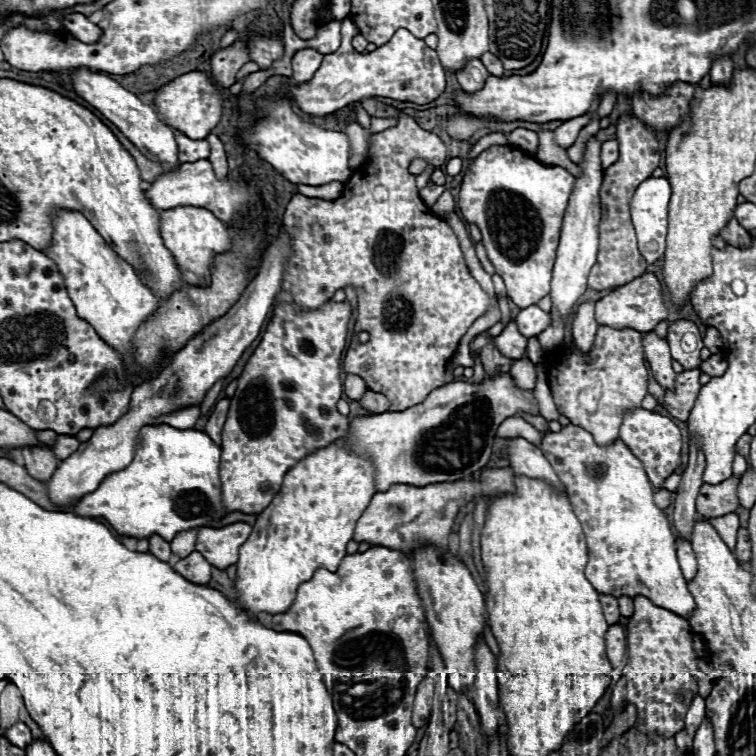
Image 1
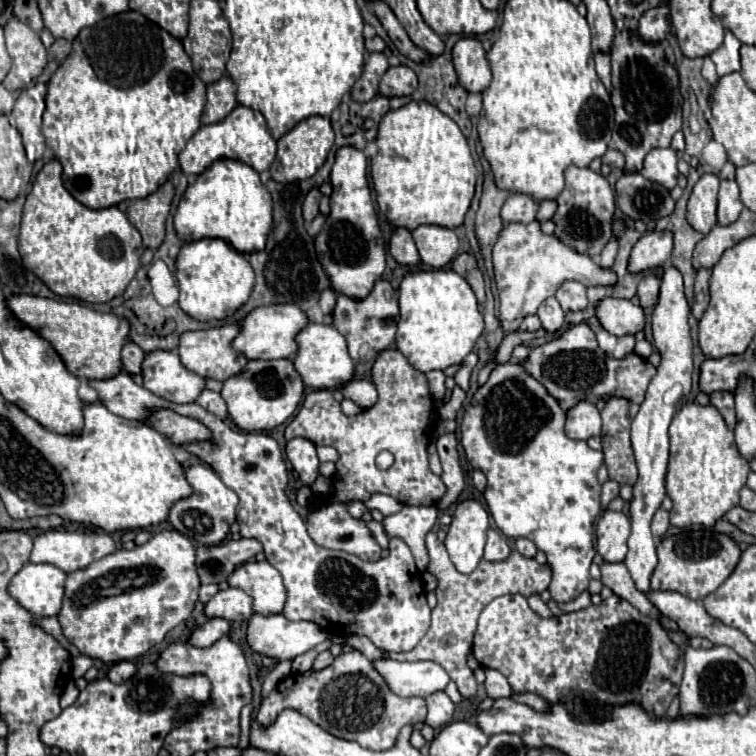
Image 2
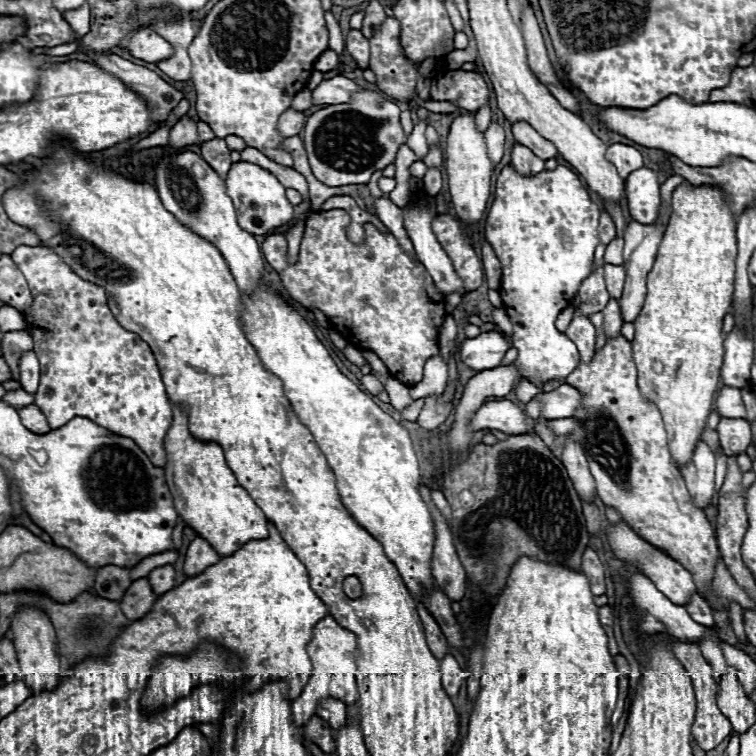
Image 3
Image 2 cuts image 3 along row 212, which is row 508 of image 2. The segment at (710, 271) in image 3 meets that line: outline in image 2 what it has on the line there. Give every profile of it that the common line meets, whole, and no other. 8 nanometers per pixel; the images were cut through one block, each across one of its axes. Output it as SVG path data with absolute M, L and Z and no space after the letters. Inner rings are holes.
M684 404L670 424L670 462L666 472L666 494L674 504L670 512L670 524L678 528L690 524L714 526L728 510L738 506L738 492L746 484L748 472L750 464L738 454L738 448L734 444L734 432L730 432L720 412L714 406Z

